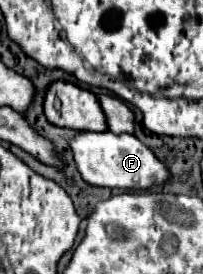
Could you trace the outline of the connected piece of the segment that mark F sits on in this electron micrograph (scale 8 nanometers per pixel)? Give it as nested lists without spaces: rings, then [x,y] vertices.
[[[83,131],[83,133],[77,133],[69,141],[69,145],[73,149],[75,163],[77,163],[81,177],[91,185],[145,191],[145,189],[163,185],[171,179],[171,173],[165,167],[165,163],[161,163],[153,155],[153,151],[147,145],[143,145],[135,135],[129,135],[129,133],[115,135],[111,131],[105,131],[105,133]]]

